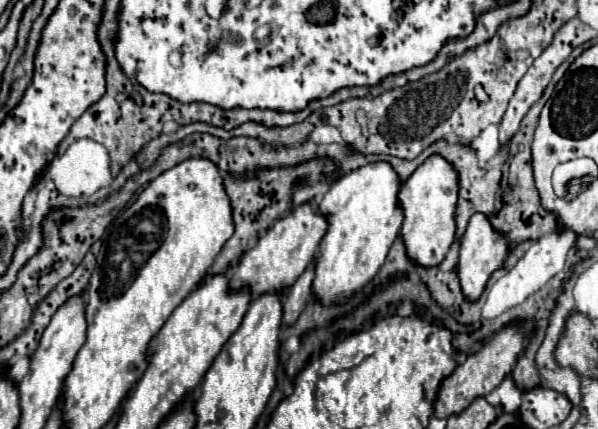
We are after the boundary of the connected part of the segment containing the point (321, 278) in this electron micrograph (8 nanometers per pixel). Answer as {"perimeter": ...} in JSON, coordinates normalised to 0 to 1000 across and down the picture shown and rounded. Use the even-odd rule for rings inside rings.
{"perimeter":[[[629,375],[615,380],[595,399],[585,399],[572,413],[565,413],[552,445],[542,455],[535,473],[535,492],[548,501],[548,543],[542,548],[535,566],[535,590],[528,599],[528,650],[522,664],[522,683],[528,697],[542,711],[575,702],[589,692],[602,669],[609,669],[639,622],[652,571],[659,557],[669,548],[669,524],[676,501],[669,497],[669,473],[666,473],[666,441],[669,441],[669,417],[659,403],[659,394],[645,375]]]}

